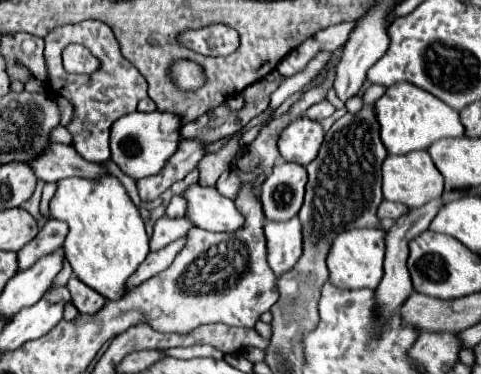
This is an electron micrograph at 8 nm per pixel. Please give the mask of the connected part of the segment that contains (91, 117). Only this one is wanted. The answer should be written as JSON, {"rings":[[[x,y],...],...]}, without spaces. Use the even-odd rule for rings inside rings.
{"rings":[[[81,21],[75,25],[63,25],[51,31],[45,37],[45,63],[49,69],[49,87],[53,93],[63,95],[75,107],[75,119],[67,127],[73,135],[73,147],[85,161],[103,163],[109,159],[109,129],[111,125],[127,115],[133,113],[137,103],[147,97],[147,81],[143,75],[121,57],[119,43],[113,37],[113,31],[101,21]],[[69,43],[79,43],[87,47],[99,61],[101,71],[93,75],[71,75],[63,69],[61,53]]]}

